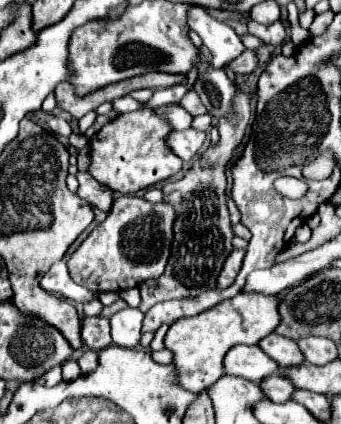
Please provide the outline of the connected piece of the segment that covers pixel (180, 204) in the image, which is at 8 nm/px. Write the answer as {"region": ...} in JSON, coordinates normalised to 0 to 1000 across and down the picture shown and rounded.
{"region":[[[698,217],[692,231],[692,278],[663,283],[645,278],[639,307],[645,330],[633,344],[610,349],[592,368],[575,373],[563,396],[540,410],[540,420],[516,429],[487,429],[475,439],[481,476],[504,481],[516,495],[516,533],[510,533],[510,566],[499,585],[499,608],[481,646],[457,660],[422,665],[411,675],[416,712],[411,731],[428,741],[452,717],[499,708],[499,703],[551,703],[622,684],[633,675],[633,656],[651,637],[657,608],[680,594],[680,528],[669,500],[669,458],[663,458],[663,392],[674,387],[692,349],[710,340],[721,307],[733,297],[733,245],[727,226]]]}

